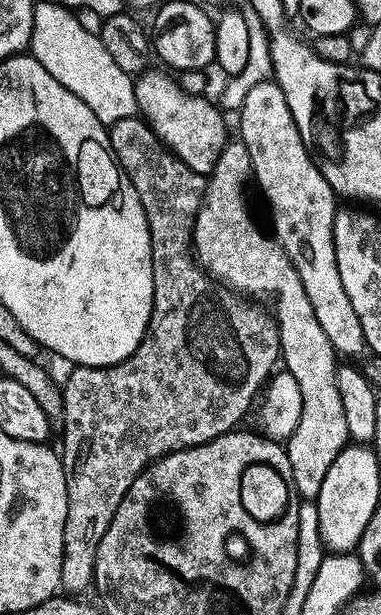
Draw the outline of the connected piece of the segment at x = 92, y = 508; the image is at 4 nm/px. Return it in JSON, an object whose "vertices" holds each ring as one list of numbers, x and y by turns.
{"vertices":[[127,117,118,119,108,129,108,138,112,144,112,153,120,165,120,170,127,175,134,191,138,191,138,199,142,203,142,211,146,215,146,223,150,231,150,243,152,244,152,274,154,275,154,295,152,296,152,314,148,320,148,330,144,332,142,343,136,350,126,358,119,361,117,365,106,365,103,369,88,369,87,371,72,371,65,381,62,381,62,392,64,395,64,449,62,448,62,460,64,462,64,474,66,475,66,491,68,492,68,506,66,507,66,527,62,531,62,575,60,576,60,589,68,595,84,595,87,589,93,588,96,580,96,556,98,555,98,543,102,543,102,535,106,535,106,527,110,527,110,519,118,511,126,491,138,479,138,475,147,465,157,461,159,457,165,457,173,453,175,449,189,449,192,445,201,445,210,439,214,439,223,433,233,432,236,425,248,413,248,408,257,400,258,394,267,386,278,362,281,360,280,332,276,326,273,314,264,309,259,309,259,304,249,303,243,296,232,291,220,291,216,294,214,282,199,265,196,264,194,250,192,248,192,228,196,222,196,216,200,205,204,202,204,191,206,188,205,174,198,171,190,171,182,159,178,159,175,153,171,152,167,145,163,145,154,135,143,117]]}

